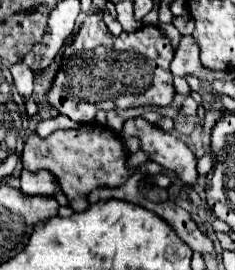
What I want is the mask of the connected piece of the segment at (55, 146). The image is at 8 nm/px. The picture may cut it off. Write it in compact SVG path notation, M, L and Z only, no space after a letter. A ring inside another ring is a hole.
M93 125L93 129L57 129L49 137L41 139L35 131L27 135L25 149L23 149L23 167L29 171L47 169L53 175L57 175L63 193L71 199L73 209L81 209L77 205L83 205L87 209L85 197L95 187L119 187L123 185L133 171L125 167L127 151L123 147L123 141L119 135L109 131L107 127Z

